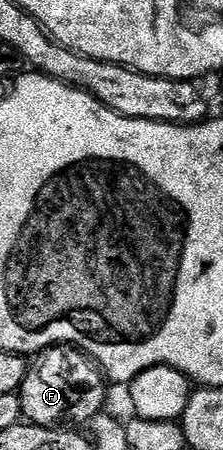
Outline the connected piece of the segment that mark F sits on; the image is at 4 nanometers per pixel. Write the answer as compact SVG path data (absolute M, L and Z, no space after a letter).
M60 345L46 347L30 360L27 376L17 392L23 406L23 417L28 423L36 423L39 427L69 427L78 428L80 425L90 424L96 415L104 410L103 402L107 399L105 376L90 355L77 347Z

